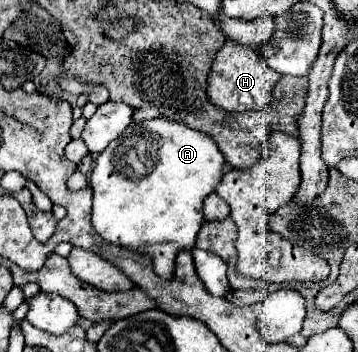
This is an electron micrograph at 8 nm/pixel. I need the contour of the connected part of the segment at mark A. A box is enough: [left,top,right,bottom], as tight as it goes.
[89,118,225,280]

